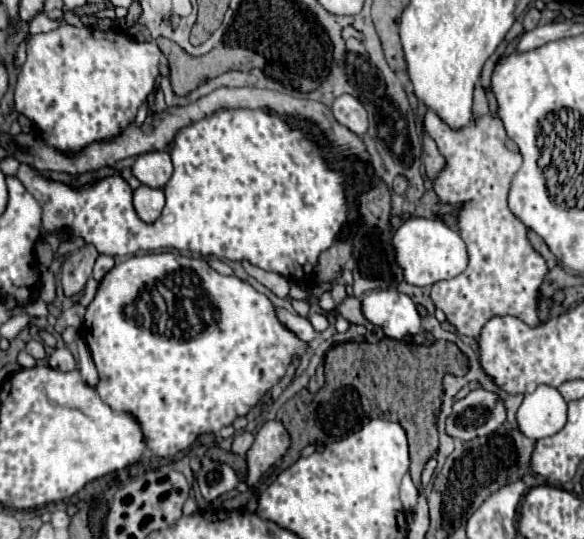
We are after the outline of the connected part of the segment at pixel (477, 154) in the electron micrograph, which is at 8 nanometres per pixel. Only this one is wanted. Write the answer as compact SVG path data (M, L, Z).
M426 112L424 134L434 138L438 150L446 158L446 168L434 182L434 192L442 202L462 204L458 212L460 236L468 248L468 268L450 280L440 280L432 286L430 298L436 308L446 314L446 320L458 328L460 334L476 338L492 316L510 314L530 326L540 324L536 316L538 288L548 274L544 258L532 250L526 238L526 226L510 212L508 192L522 158L504 146L506 130L498 116L484 116L472 120L462 130L448 128L438 114Z

